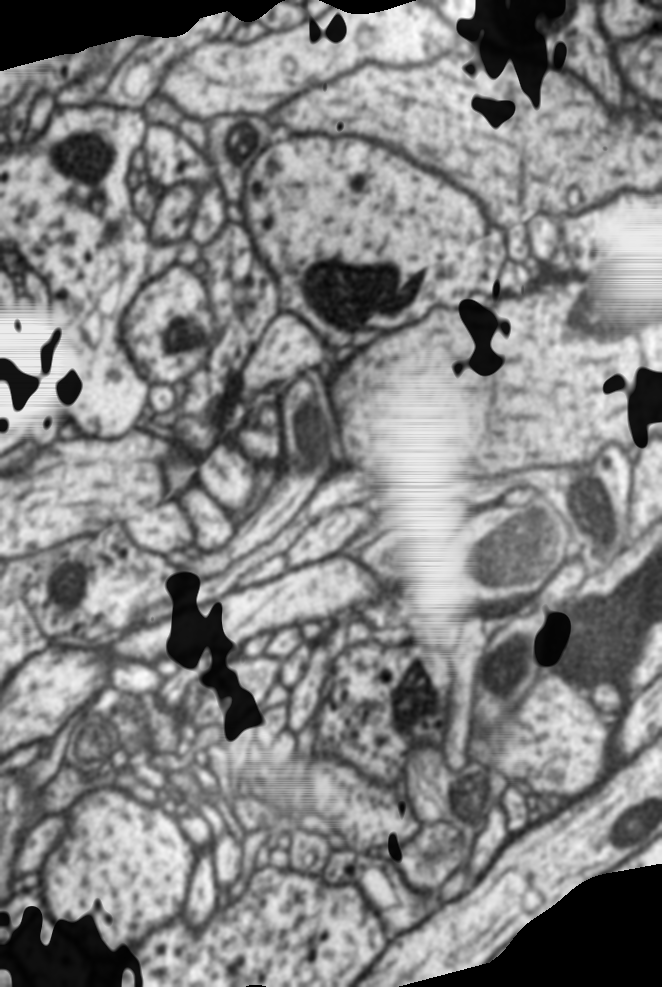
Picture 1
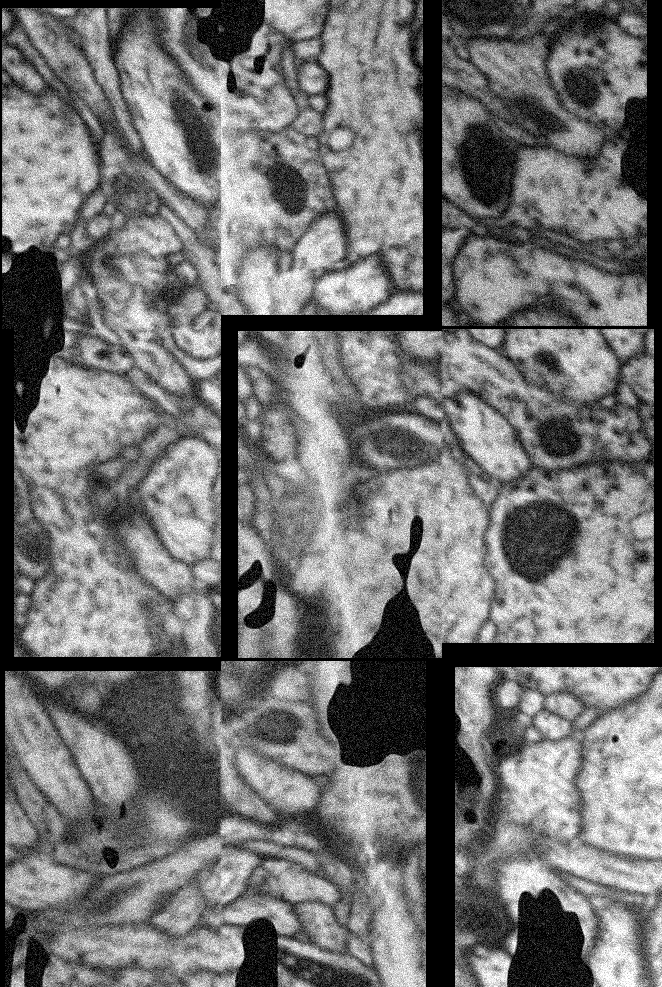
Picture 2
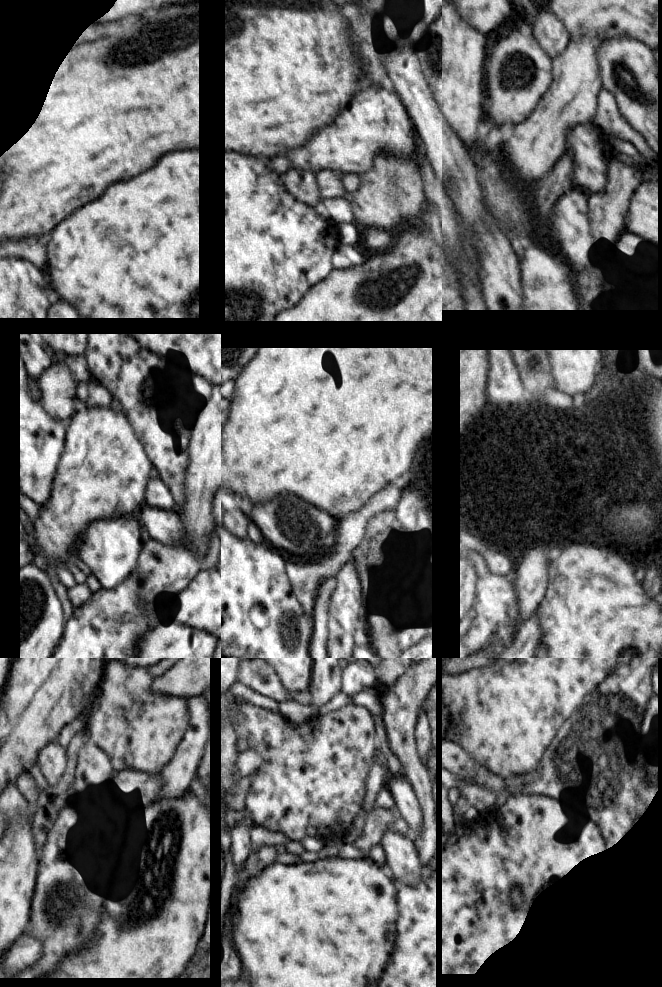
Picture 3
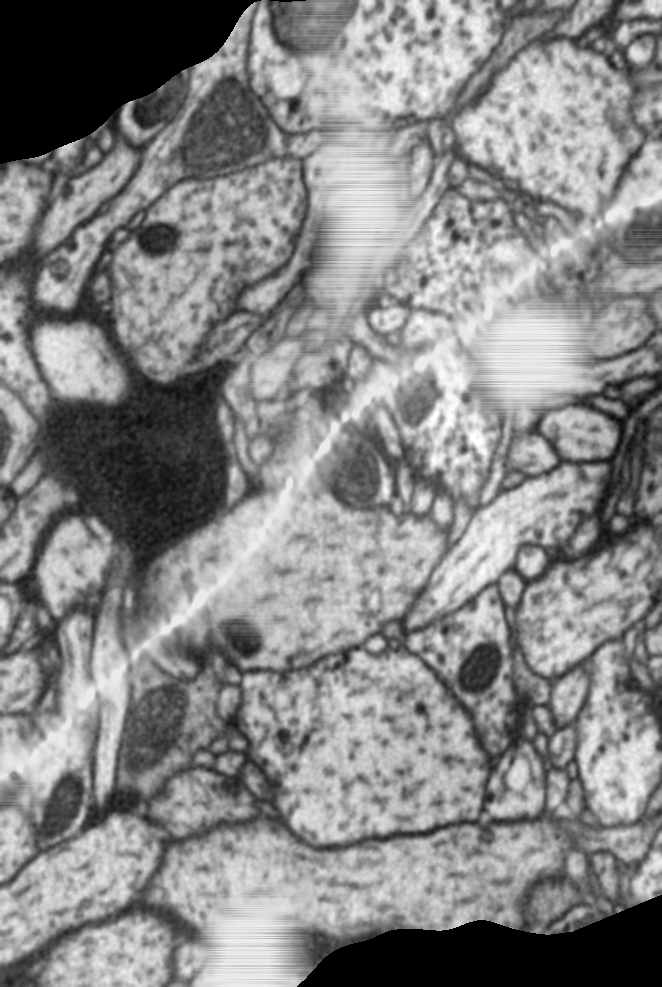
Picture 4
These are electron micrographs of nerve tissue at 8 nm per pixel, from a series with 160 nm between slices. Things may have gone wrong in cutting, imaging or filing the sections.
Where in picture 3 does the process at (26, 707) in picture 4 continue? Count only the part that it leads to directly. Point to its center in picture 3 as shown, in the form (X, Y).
(534, 145)

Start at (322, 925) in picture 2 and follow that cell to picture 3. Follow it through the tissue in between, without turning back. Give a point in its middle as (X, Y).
(606, 211)

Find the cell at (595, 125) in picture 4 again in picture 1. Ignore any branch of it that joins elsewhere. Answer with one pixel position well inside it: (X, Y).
(122, 870)

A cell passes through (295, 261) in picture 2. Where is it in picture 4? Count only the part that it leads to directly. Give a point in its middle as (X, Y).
(578, 433)

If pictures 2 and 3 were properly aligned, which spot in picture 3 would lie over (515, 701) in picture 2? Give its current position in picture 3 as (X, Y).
(361, 218)

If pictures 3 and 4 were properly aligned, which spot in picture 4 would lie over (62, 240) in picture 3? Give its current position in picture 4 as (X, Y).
(450, 814)

